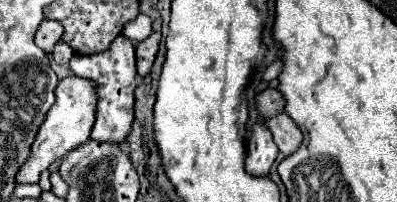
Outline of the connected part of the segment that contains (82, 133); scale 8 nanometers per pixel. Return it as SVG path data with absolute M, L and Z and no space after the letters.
M67 76L57 84L55 104L49 108L47 118L43 120L43 124L35 136L35 142L31 146L31 154L29 154L27 162L17 172L17 184L37 184L39 174L49 164L53 164L55 160L59 160L69 150L77 148L79 144L83 144L89 138L91 126L95 122L95 102L97 102L93 88L95 88L93 82L87 82L87 80L77 78L77 76Z

